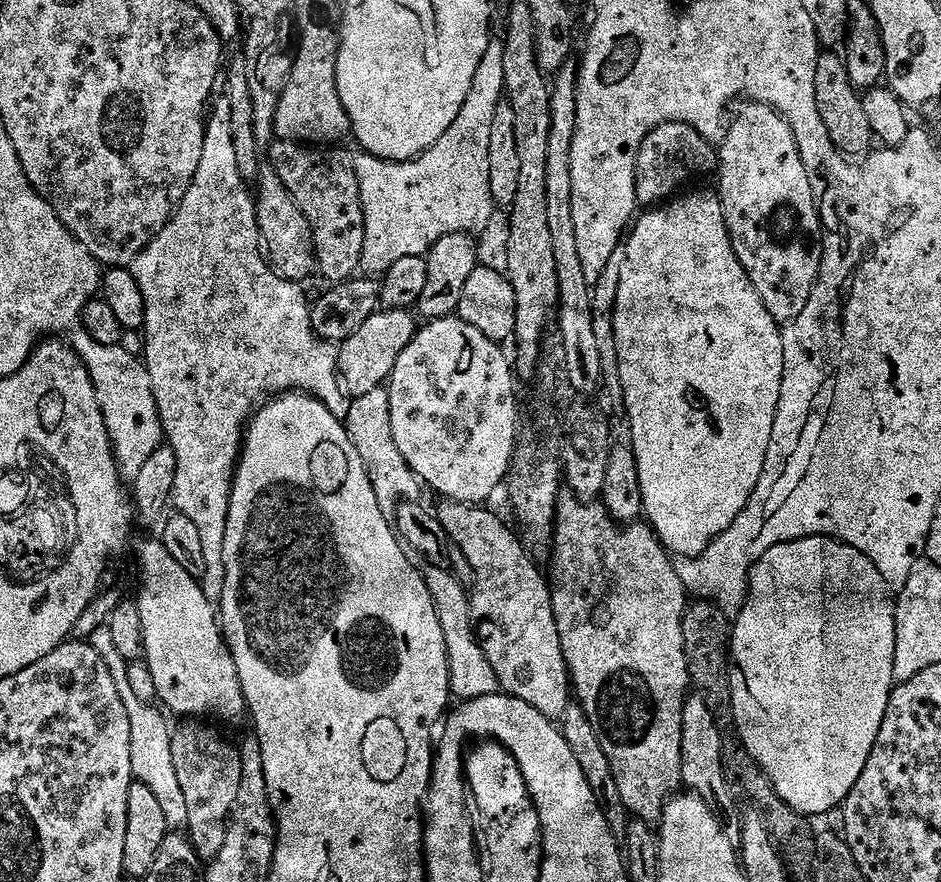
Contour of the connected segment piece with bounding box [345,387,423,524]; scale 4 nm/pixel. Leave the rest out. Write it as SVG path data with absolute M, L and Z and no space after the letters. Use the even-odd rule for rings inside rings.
M387 387L370 390L370 394L355 397L350 406L350 414L345 420L345 428L367 468L367 474L374 488L374 494L377 495L378 506L381 507L382 514L389 523L395 523L398 506L412 501L419 503L423 487L421 481L410 470L406 458L402 457L398 442L394 439L394 430L390 423L390 398Z

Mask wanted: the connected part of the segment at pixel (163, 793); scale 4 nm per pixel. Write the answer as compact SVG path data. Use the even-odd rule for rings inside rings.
M119 675L116 680L119 693L122 694L122 702L126 702L126 714L130 714L133 775L139 783L147 786L147 789L154 794L154 798L158 799L158 803L162 806L162 814L166 814L169 825L176 830L183 829L188 823L188 811L186 794L182 794L182 786L179 784L178 773L174 767L173 729L171 727L168 729L168 724L164 721L165 713L159 707L142 702L142 698L138 698L130 688L127 675Z

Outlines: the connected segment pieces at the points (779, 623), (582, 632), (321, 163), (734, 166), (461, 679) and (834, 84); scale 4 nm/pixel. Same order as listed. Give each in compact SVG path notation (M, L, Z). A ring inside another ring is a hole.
M804 536L800 540L784 540L781 544L777 544L770 550L766 550L766 554L762 555L761 560L752 568L749 577L748 600L745 602L744 608L738 612L730 628L730 660L734 665L732 709L734 710L734 718L736 719L736 727L740 733L740 741L744 743L748 753L754 757L760 769L770 778L770 782L775 786L779 796L796 812L801 812L803 816L809 818L815 818L815 816L824 816L827 812L834 811L835 808L837 811L843 805L844 800L850 792L854 790L854 786L858 782L866 766L866 762L874 750L874 742L878 738L878 732L882 730L882 722L886 718L886 710L892 697L892 689L898 680L896 674L896 600L894 599L893 589L882 578L878 566L874 566L874 562L870 562L870 558L866 558L866 554L854 550L854 546L844 544L841 540L832 540L829 536Z
M572 494L565 495L556 506L556 537L552 539L551 564L552 605L558 622L558 634L562 642L562 650L568 663L568 675L572 677L575 699L578 701L579 707L583 708L584 716L590 718L590 726L594 726L594 730L602 742L602 750L606 750L606 758L610 758L610 766L614 770L614 782L618 782L618 794L622 794L622 802L628 807L629 813L637 820L659 821L663 817L664 809L668 806L668 801L681 791L684 784L684 775L682 774L682 726L684 725L684 714L692 688L692 675L688 669L688 659L686 658L684 616L688 613L690 593L685 588L682 578L678 578L678 570L673 557L647 523L620 523L612 517L603 503L585 502Z
M273 139L272 160L270 166L282 178L282 186L294 198L298 210L306 214L306 222L312 227L312 237L316 247L315 263L320 264L320 272L333 285L351 280L361 271L362 250L364 249L364 211L362 198L358 190L358 174L354 170L354 162L349 153L343 152L340 146L309 146L295 144L289 140Z
M741 104L744 105L737 110L732 125L729 128L727 125L718 148L718 195L738 262L742 262L766 310L770 310L777 324L784 326L798 318L802 310L806 310L806 302L810 302L810 294L820 276L820 262L824 258L824 232L820 223L818 193L810 186L798 142L783 115L771 104Z
M420 560L418 564L420 575L432 595L436 613L442 626L442 634L446 638L448 651L448 669L450 670L450 686L452 696L460 702L477 700L483 696L497 695L498 685L494 666L486 658L484 649L476 639L476 629L472 623L472 602L467 587L463 588L448 570L434 570L429 560Z
M832 50L821 54L814 74L814 98L818 102L818 114L822 114L822 122L826 122L826 134L832 139L837 152L848 158L863 157L874 144L874 135L861 97L861 93L850 82L843 55Z

